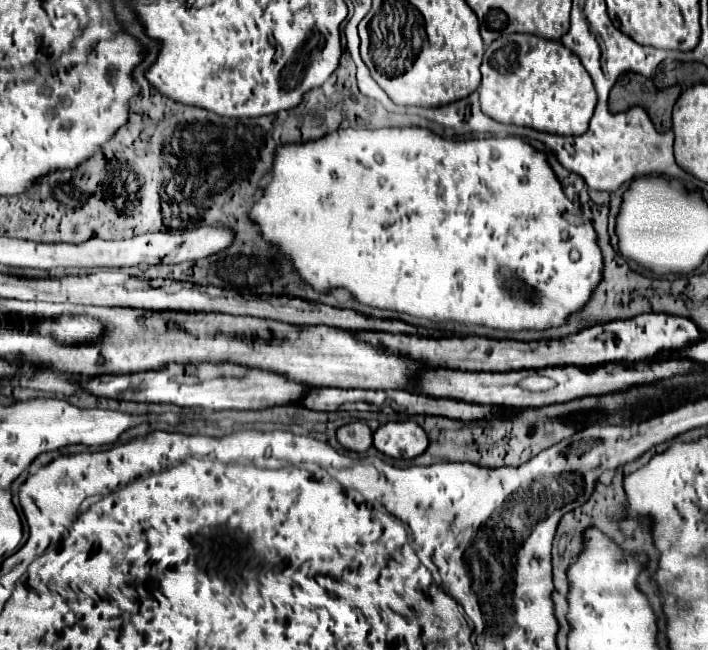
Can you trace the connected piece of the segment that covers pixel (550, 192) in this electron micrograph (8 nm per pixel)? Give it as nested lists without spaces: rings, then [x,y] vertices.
[[[395,126],[379,130],[339,128],[317,140],[285,144],[275,150],[273,178],[263,188],[263,196],[253,204],[253,210],[249,210],[249,218],[261,226],[261,238],[265,238],[265,242],[277,242],[277,246],[281,246],[281,254],[293,262],[293,270],[297,270],[305,286],[317,292],[343,288],[363,306],[403,312],[415,318],[427,318],[435,324],[479,324],[505,332],[559,328],[567,324],[567,318],[573,312],[583,310],[589,304],[593,290],[597,290],[601,282],[603,254],[593,224],[581,214],[579,206],[565,196],[561,182],[553,170],[549,170],[549,162],[545,162],[545,152],[535,150],[517,136],[447,140],[421,126]]]

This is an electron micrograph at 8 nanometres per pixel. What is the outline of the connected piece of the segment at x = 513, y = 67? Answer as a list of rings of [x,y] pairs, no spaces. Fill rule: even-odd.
[[[509,34],[503,42],[493,40],[485,48],[481,74],[481,108],[491,118],[563,136],[587,132],[597,94],[589,72],[563,42],[533,34]]]

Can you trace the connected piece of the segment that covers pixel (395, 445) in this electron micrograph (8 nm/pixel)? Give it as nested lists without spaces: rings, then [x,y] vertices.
[[[413,420],[381,424],[373,434],[373,446],[393,458],[415,458],[427,444],[425,430]]]

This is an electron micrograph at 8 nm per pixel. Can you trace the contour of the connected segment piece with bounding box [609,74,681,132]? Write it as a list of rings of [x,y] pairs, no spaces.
[[[623,74],[611,88],[609,110],[617,114],[631,106],[641,106],[651,116],[655,128],[667,132],[671,130],[671,108],[679,94],[679,86],[657,90],[653,82],[641,74]]]

